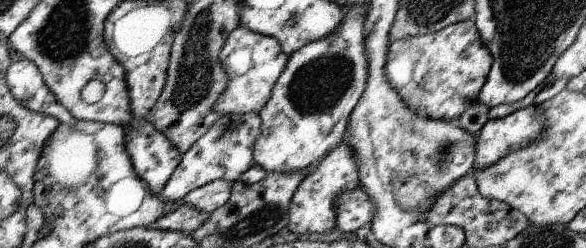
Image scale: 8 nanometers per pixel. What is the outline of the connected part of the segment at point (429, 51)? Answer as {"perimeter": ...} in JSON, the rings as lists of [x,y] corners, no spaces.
{"perimeter":[[[466,19],[446,26],[434,34],[423,34],[391,42],[384,70],[390,86],[397,91],[400,100],[412,113],[430,120],[452,122],[457,125],[466,109],[480,102],[478,97],[488,81],[492,64],[493,55],[489,51],[488,44],[482,39],[476,23],[473,19]]]}

